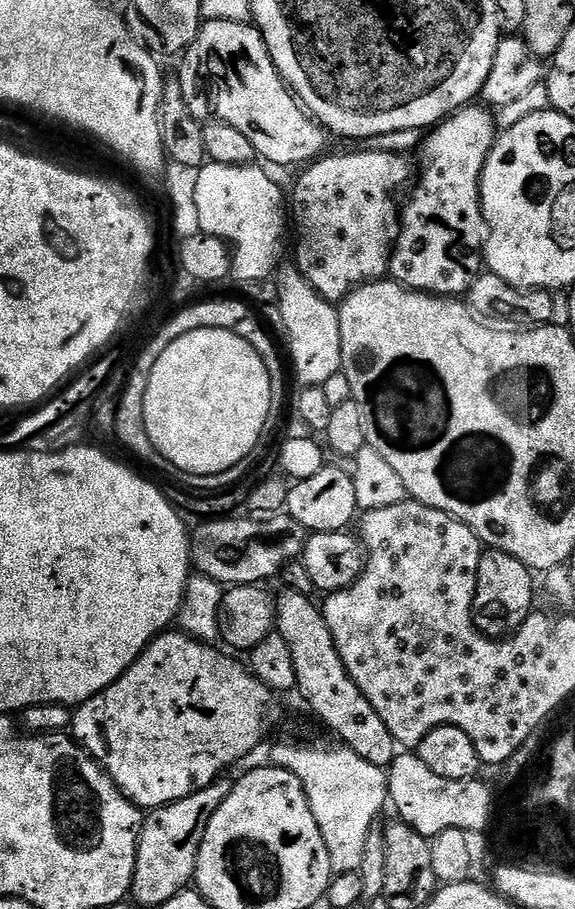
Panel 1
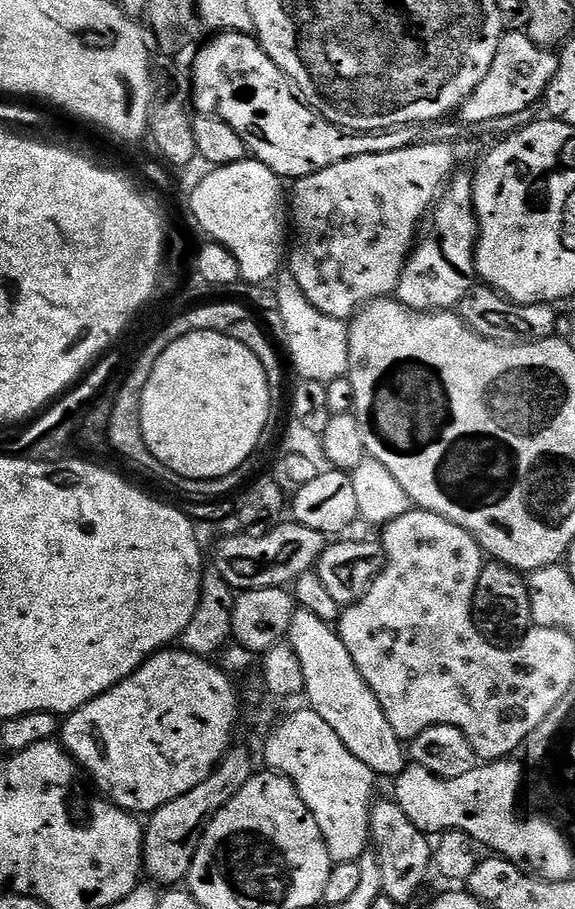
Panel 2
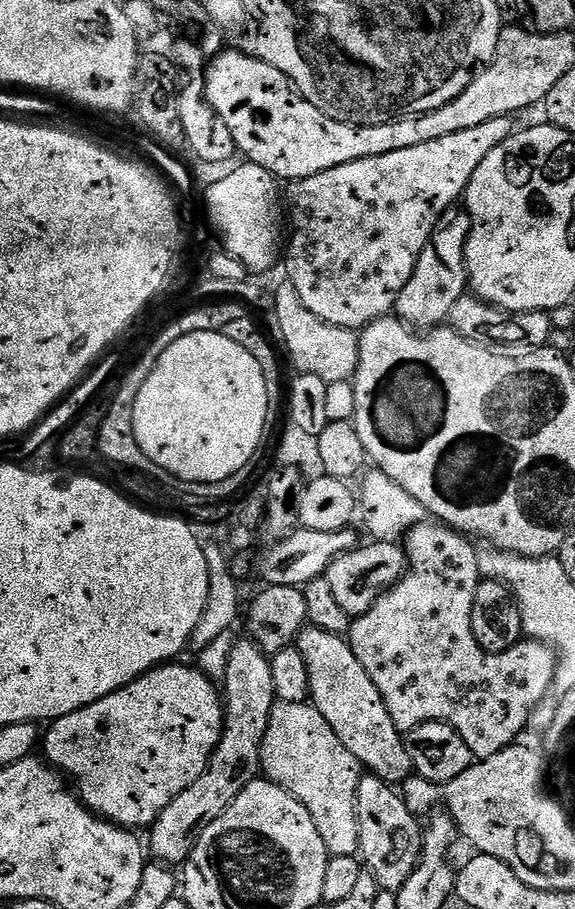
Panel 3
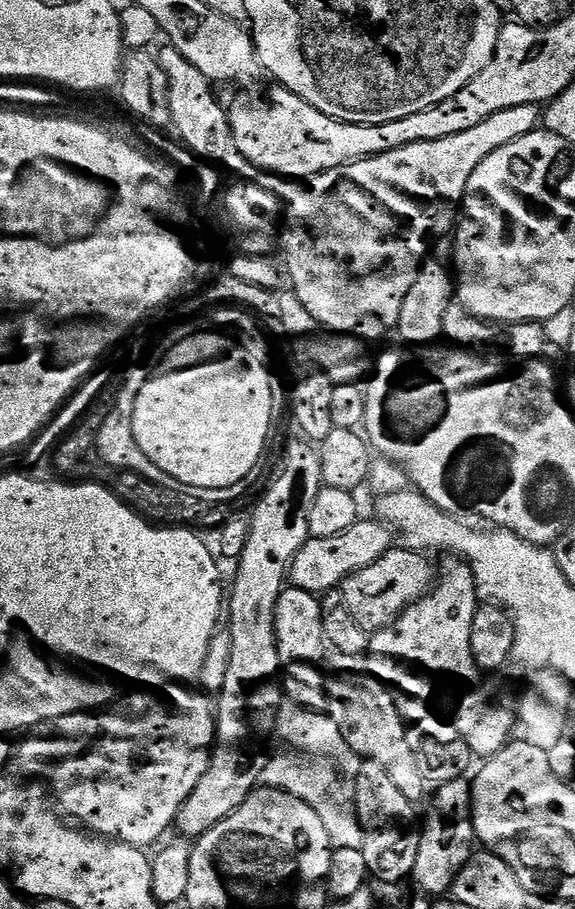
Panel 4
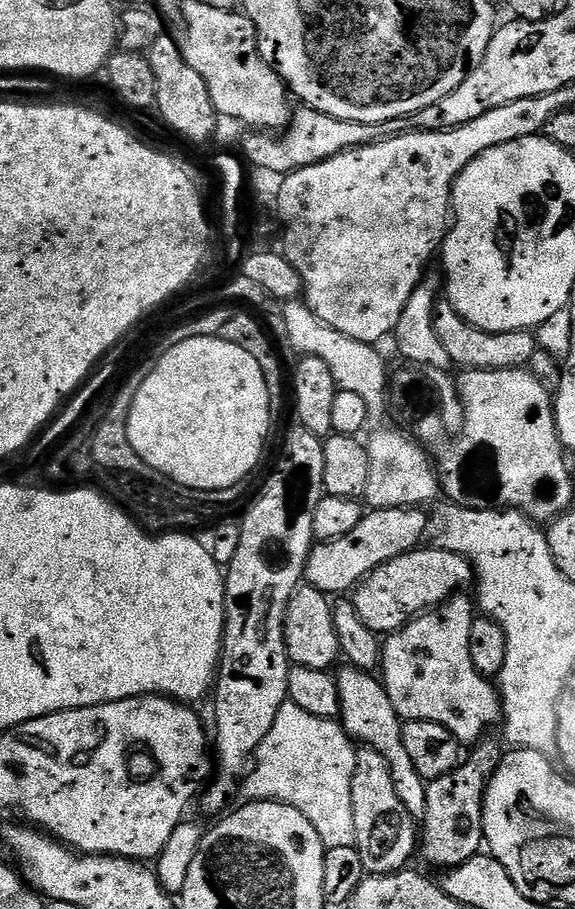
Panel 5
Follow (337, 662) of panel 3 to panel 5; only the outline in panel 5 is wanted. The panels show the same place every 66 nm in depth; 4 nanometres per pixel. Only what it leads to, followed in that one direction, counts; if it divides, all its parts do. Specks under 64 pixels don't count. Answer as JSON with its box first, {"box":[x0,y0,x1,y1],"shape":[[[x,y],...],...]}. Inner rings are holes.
{"box":[336,666,426,817],"shape":[[[344,666],[336,676],[336,686],[340,699],[339,723],[344,725],[345,732],[357,745],[378,750],[378,754],[386,758],[392,771],[394,786],[398,790],[398,798],[402,798],[402,803],[406,805],[406,810],[410,810],[412,816],[423,817],[426,782],[418,774],[418,770],[414,770],[410,754],[406,754],[402,721],[394,710],[394,702],[390,702],[383,683],[373,673],[359,672],[357,668]]]}

